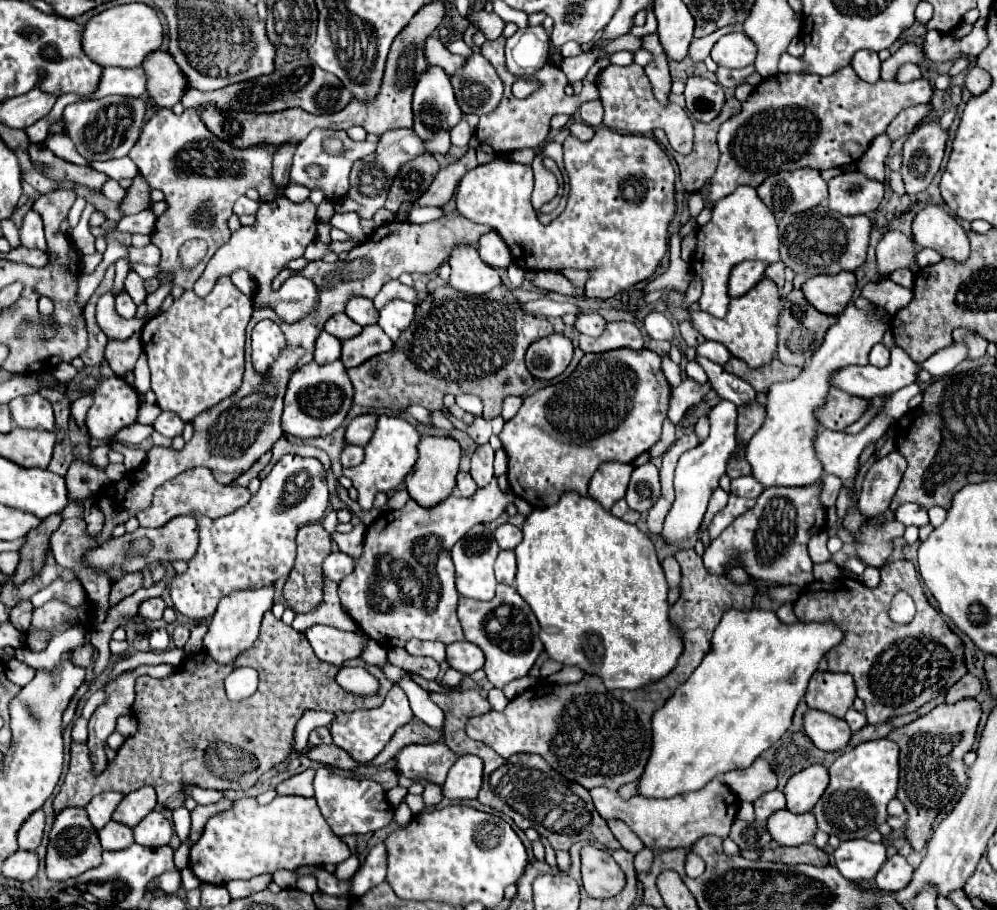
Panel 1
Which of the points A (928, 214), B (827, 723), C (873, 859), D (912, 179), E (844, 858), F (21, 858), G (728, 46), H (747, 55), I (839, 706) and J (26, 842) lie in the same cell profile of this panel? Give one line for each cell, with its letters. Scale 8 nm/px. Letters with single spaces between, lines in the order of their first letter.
A
B
C E
D
F
G H
I
J

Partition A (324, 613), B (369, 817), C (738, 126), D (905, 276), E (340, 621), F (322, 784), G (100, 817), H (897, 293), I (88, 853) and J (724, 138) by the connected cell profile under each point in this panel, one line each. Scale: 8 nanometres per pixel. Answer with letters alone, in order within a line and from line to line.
A E
B F
C J
D
G
H
I

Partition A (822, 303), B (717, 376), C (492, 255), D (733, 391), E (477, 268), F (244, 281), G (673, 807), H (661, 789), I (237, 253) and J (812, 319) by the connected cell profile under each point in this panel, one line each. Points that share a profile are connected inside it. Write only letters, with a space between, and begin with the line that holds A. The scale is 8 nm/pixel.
A
B D
C
E
F
G
H
I
J

